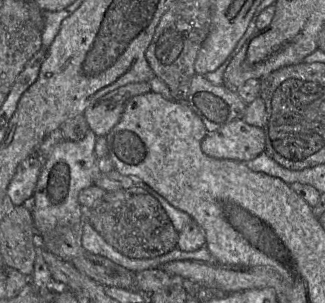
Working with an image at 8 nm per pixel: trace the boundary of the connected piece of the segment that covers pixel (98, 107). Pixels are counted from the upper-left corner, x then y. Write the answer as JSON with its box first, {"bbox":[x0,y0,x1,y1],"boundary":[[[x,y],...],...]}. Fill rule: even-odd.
{"bbox":[84,82,150,137],"boundary":[[[135,82],[107,93],[85,110],[84,116],[89,128],[98,137],[106,136],[120,121],[127,101],[150,91],[148,82]]]}

